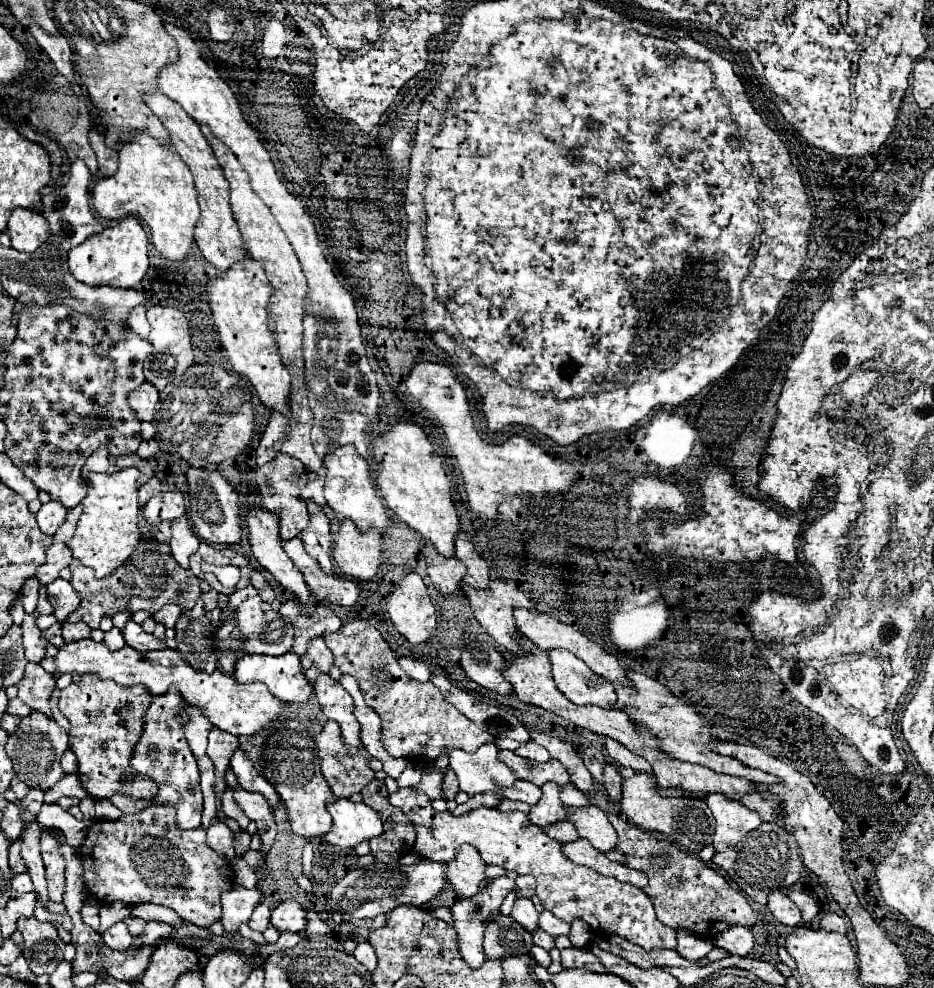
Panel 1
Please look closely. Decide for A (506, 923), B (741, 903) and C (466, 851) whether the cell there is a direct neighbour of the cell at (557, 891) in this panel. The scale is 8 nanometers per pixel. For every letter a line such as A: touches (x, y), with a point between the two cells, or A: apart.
A: apart
B: touches (655, 911)
C: touches (467, 844)

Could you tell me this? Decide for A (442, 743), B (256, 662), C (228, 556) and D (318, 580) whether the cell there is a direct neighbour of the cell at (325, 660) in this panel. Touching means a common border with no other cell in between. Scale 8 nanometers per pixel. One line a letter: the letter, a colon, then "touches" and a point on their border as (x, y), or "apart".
A: touches (328, 649)
B: touches (301, 663)
C: apart
D: apart

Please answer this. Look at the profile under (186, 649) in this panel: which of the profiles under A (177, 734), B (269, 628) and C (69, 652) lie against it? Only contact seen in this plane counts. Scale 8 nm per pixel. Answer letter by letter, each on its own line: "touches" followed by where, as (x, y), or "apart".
A: apart
B: touches (214, 645)
C: touches (191, 665)

